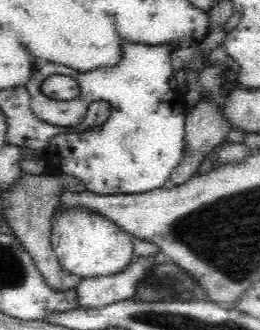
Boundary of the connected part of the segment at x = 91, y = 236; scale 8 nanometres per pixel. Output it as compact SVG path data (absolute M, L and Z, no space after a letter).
M59 208L52 216L51 243L60 266L76 276L92 278L118 274L130 264L134 257L133 244L135 236L122 230L109 218L85 208Z

